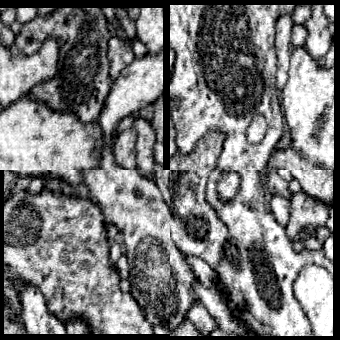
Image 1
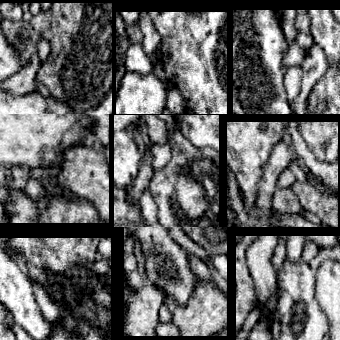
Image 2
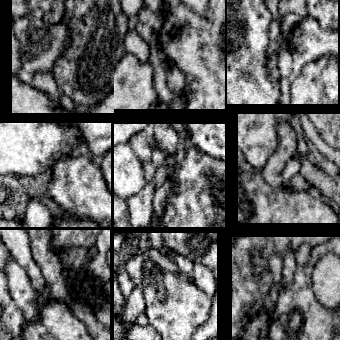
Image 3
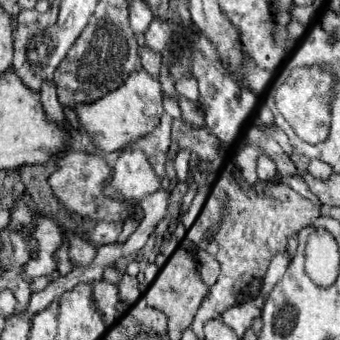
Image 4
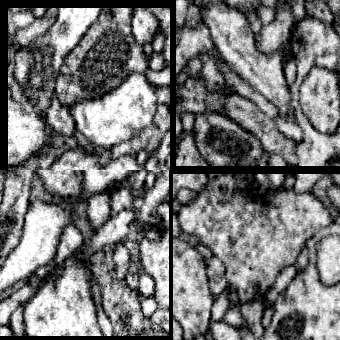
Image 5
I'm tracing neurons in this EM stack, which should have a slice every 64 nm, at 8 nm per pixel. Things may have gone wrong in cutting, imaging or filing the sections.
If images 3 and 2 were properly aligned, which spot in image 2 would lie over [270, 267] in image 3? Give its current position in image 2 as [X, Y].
[274, 265]

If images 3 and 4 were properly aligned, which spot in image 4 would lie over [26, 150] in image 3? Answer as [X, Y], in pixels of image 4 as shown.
[32, 144]

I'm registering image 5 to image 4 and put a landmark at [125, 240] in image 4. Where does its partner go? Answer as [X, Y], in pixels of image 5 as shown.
[111, 227]

